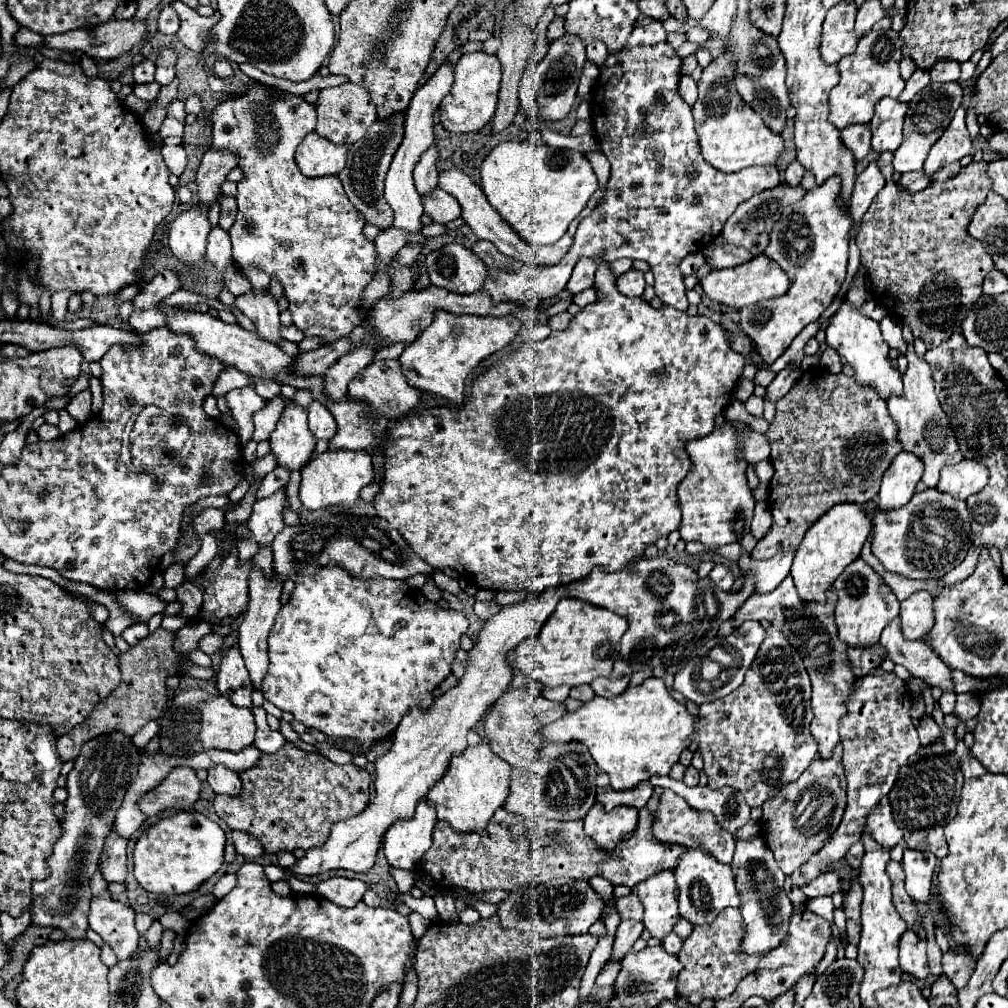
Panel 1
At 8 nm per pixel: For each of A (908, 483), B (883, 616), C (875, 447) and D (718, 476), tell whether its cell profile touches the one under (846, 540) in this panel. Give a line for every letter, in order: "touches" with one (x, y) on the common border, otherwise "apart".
A: apart
B: touches (843, 571)
C: touches (824, 514)
D: apart

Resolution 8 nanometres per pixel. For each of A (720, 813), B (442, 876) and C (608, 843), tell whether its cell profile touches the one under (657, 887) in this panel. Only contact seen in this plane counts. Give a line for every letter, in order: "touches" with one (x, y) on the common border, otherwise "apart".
A: apart
B: touches (651, 877)
C: apart

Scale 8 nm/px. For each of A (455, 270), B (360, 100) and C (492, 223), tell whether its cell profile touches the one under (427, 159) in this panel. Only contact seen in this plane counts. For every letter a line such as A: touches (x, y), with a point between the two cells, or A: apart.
A: apart
B: apart
C: touches (437, 178)

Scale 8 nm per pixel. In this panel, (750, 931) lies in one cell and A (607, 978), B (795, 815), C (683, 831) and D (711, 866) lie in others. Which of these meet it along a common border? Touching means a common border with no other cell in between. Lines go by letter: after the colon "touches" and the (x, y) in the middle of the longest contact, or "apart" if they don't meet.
A: apart
B: touches (773, 855)
C: touches (734, 851)
D: touches (735, 885)

